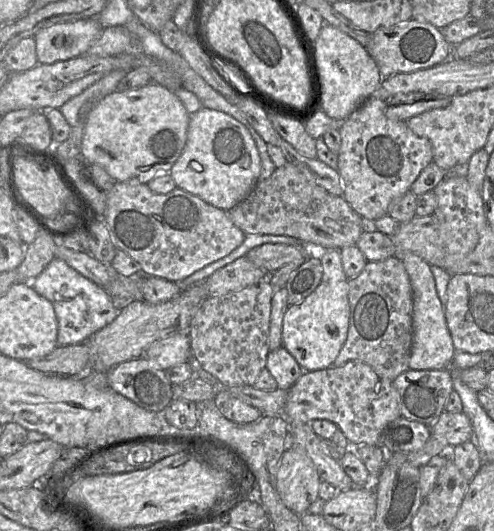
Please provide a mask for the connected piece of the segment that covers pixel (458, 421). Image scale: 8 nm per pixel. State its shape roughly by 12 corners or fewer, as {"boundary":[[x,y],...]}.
{"boundary":[[443,412],[430,426],[449,450],[474,439],[468,416]]}

